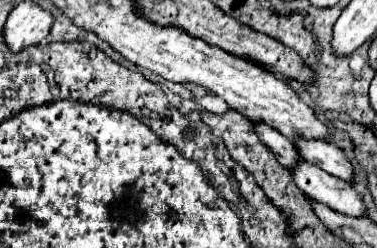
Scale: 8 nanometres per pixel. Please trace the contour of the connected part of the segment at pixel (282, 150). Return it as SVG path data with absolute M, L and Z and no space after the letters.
M257 121L257 123L253 123L253 131L273 151L273 155L277 157L277 161L283 167L291 167L297 161L297 149L295 149L293 141L283 137L277 129L271 129L269 125Z

